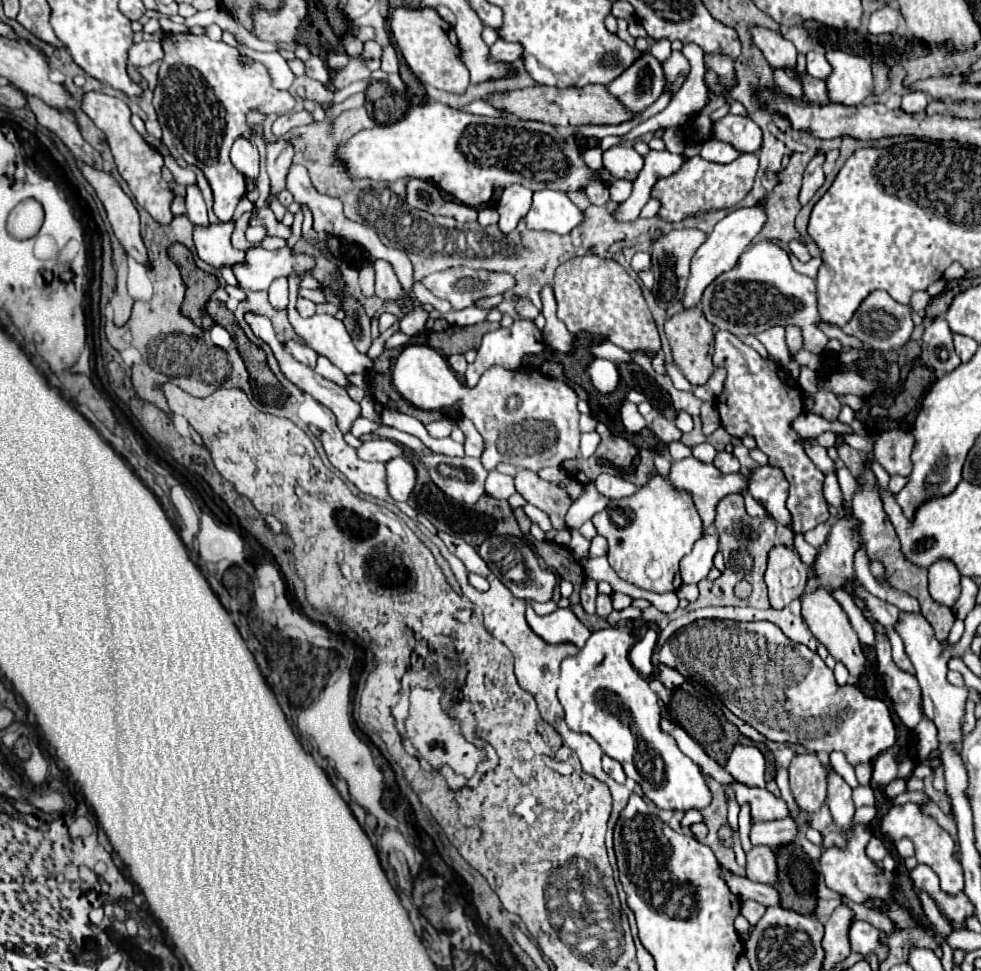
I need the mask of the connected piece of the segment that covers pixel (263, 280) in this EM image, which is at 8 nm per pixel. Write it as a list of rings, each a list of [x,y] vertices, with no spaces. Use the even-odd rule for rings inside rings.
[[[250,247],[246,261],[234,265],[234,275],[246,291],[268,291],[270,283],[278,277],[304,277],[316,265],[312,255],[294,251],[290,247],[266,251],[262,247]]]

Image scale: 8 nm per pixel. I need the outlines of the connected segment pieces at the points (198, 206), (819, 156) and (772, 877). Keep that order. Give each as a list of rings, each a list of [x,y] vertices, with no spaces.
[[[196,185],[194,187],[188,187],[188,195],[186,195],[186,217],[194,225],[202,225],[202,227],[208,227],[210,225],[208,215],[206,215],[206,203],[204,203],[202,193],[200,193],[200,189]]]
[[[818,151],[814,155],[814,159],[808,163],[806,171],[804,171],[804,183],[802,183],[802,191],[800,191],[800,203],[806,205],[812,195],[822,187],[824,183],[824,171],[822,171],[822,163],[824,163],[826,155],[824,151]]]
[[[754,845],[746,853],[746,877],[756,883],[778,883],[778,865],[771,847]]]

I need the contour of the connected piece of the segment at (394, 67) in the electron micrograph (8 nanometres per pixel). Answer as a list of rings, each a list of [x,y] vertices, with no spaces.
[[[386,47],[382,55],[382,71],[386,73],[398,73],[398,57],[394,47]]]

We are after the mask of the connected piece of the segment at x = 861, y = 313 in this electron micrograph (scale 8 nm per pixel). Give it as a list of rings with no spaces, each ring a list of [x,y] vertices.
[[[872,291],[862,301],[862,305],[854,313],[854,317],[846,323],[844,333],[858,337],[870,349],[890,351],[890,349],[900,349],[910,339],[912,329],[914,329],[914,323],[912,323],[912,315],[910,315],[908,305],[894,301],[886,291]]]

